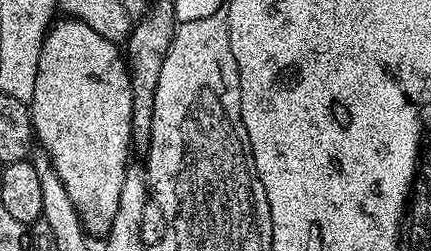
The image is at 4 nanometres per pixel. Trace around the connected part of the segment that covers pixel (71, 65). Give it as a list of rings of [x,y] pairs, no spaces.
[[[60,16],[48,28],[48,34],[42,44],[42,56],[38,56],[38,77],[34,80],[34,96],[30,103],[32,123],[36,129],[39,145],[46,151],[48,159],[54,164],[66,192],[70,192],[70,200],[74,200],[74,208],[80,214],[80,223],[89,235],[107,235],[110,224],[114,220],[114,212],[118,212],[118,192],[122,192],[122,180],[126,176],[130,165],[128,149],[133,149],[132,141],[132,85],[128,75],[128,64],[121,47],[115,42],[104,39],[89,24],[69,16]]]

